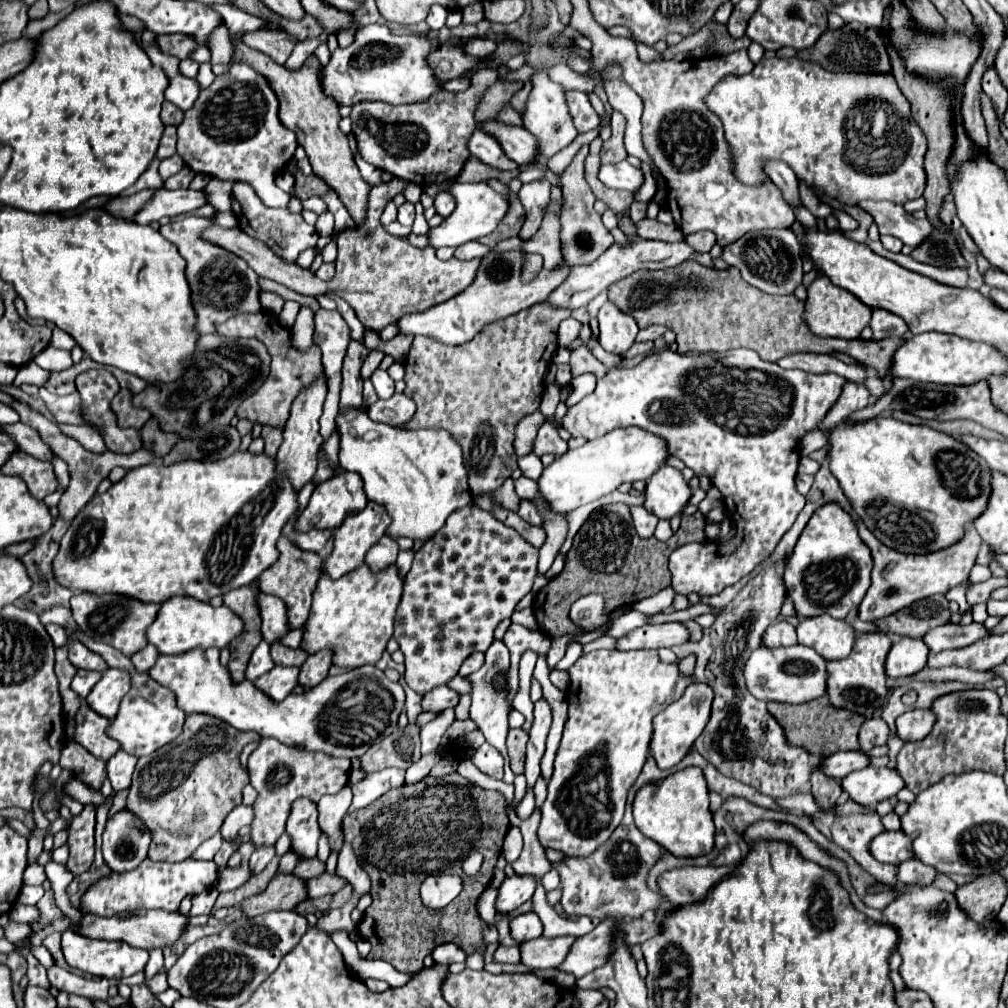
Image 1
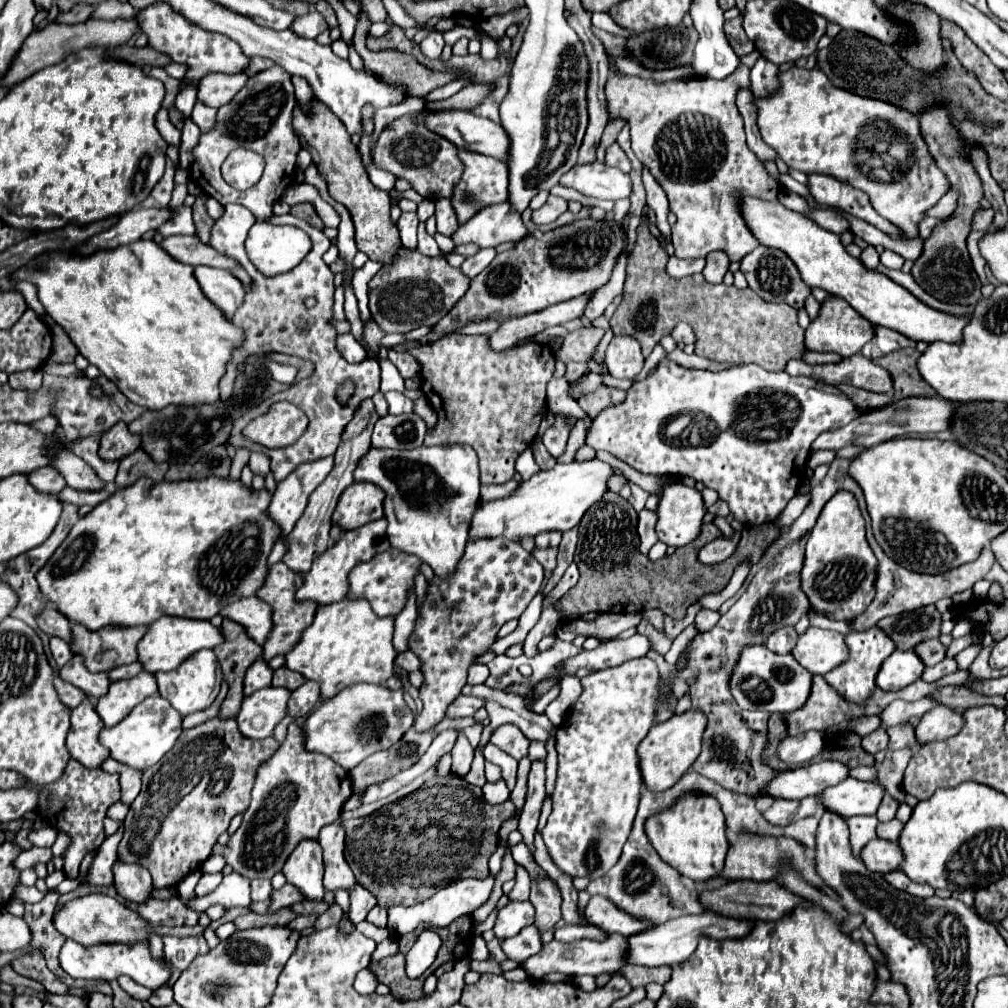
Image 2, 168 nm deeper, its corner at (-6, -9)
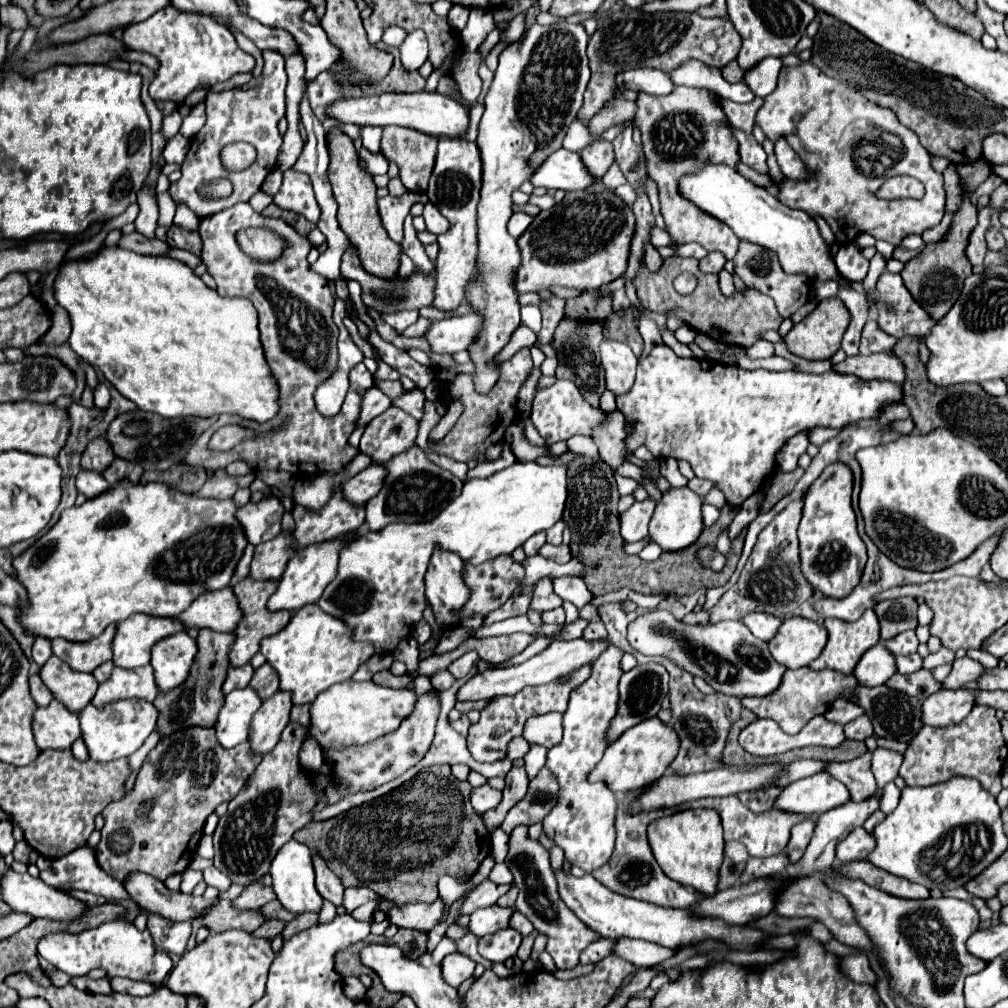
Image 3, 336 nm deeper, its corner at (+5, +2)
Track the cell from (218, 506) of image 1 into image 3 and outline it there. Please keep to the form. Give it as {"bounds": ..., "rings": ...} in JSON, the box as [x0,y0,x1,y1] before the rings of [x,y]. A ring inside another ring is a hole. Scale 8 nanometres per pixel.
{"bounds":[14,478,248,640],"rings":[[[124,478],[122,482],[118,482],[116,486],[108,488],[106,492],[88,498],[82,506],[72,506],[68,510],[62,512],[60,520],[40,538],[36,540],[24,554],[20,554],[14,560],[14,570],[16,570],[16,578],[26,586],[28,590],[28,598],[30,598],[30,608],[24,608],[20,612],[20,622],[22,626],[34,634],[34,636],[44,636],[44,638],[66,638],[66,640],[92,640],[96,636],[102,634],[102,630],[112,624],[112,622],[122,622],[126,620],[130,614],[136,612],[144,612],[150,616],[164,616],[164,618],[174,618],[178,614],[182,614],[182,610],[186,610],[200,594],[210,592],[210,590],[220,590],[224,586],[230,584],[236,564],[244,554],[244,548],[248,546],[246,540],[246,532],[242,532],[242,524],[238,524],[238,518],[234,518],[234,512],[238,510],[238,504],[234,502],[234,498],[226,498],[226,500],[218,500],[218,498],[198,498],[194,494],[186,494],[176,490],[174,486],[164,486],[164,482],[130,482],[128,478]]]}

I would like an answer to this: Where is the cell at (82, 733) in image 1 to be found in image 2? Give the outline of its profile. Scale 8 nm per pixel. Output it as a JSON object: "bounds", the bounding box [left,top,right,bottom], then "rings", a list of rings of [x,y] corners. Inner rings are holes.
{"bounds":[67,699,109,767],"rings":[[[83,699],[83,703],[75,709],[71,709],[71,727],[67,733],[67,751],[71,759],[79,761],[85,767],[99,767],[107,757],[109,751],[101,747],[97,735],[103,727],[101,717],[97,715],[93,703],[89,699]]]}

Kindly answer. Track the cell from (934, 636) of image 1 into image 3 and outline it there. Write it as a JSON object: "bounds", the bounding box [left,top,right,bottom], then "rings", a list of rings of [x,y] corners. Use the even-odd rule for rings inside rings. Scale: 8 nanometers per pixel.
{"bounds":[880,630,918,656],"rings":[[[910,630],[910,632],[902,632],[898,634],[894,640],[888,640],[888,642],[880,642],[880,644],[886,644],[886,648],[890,648],[890,652],[894,656],[908,656],[908,654],[914,654],[918,650],[918,638],[916,638],[916,632]]]}

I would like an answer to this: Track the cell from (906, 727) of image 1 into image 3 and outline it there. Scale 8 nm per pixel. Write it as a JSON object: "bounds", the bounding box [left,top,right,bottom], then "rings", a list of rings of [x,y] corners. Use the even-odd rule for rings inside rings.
{"bounds":[922,688,974,726],"rings":[[[966,688],[940,690],[922,702],[922,724],[950,726],[962,722],[974,706],[974,696]]]}

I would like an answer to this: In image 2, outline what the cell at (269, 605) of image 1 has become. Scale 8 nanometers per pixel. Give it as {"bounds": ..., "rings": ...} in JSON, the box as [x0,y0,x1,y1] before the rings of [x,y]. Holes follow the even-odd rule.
{"bounds":[219,595,273,645],"rings":[[[253,595],[249,599],[237,599],[229,605],[225,605],[219,611],[219,615],[223,619],[231,619],[231,621],[239,623],[255,643],[263,645],[265,633],[269,633],[269,627],[271,627],[273,611],[269,611],[269,605],[261,603],[261,599],[257,599]]]}

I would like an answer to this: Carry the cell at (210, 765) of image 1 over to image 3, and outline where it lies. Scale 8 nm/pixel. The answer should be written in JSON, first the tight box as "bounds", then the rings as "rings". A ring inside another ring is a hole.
{"bounds":[96,728,262,882],"rings":[[[184,728],[160,738],[156,748],[146,756],[132,790],[126,792],[122,800],[110,802],[102,812],[106,824],[102,828],[102,840],[96,846],[98,864],[120,882],[134,870],[146,872],[158,880],[184,872],[196,856],[204,820],[216,810],[218,804],[230,802],[242,790],[260,760],[262,756],[250,752],[250,740],[234,748],[222,748],[216,740],[216,728]]]}

